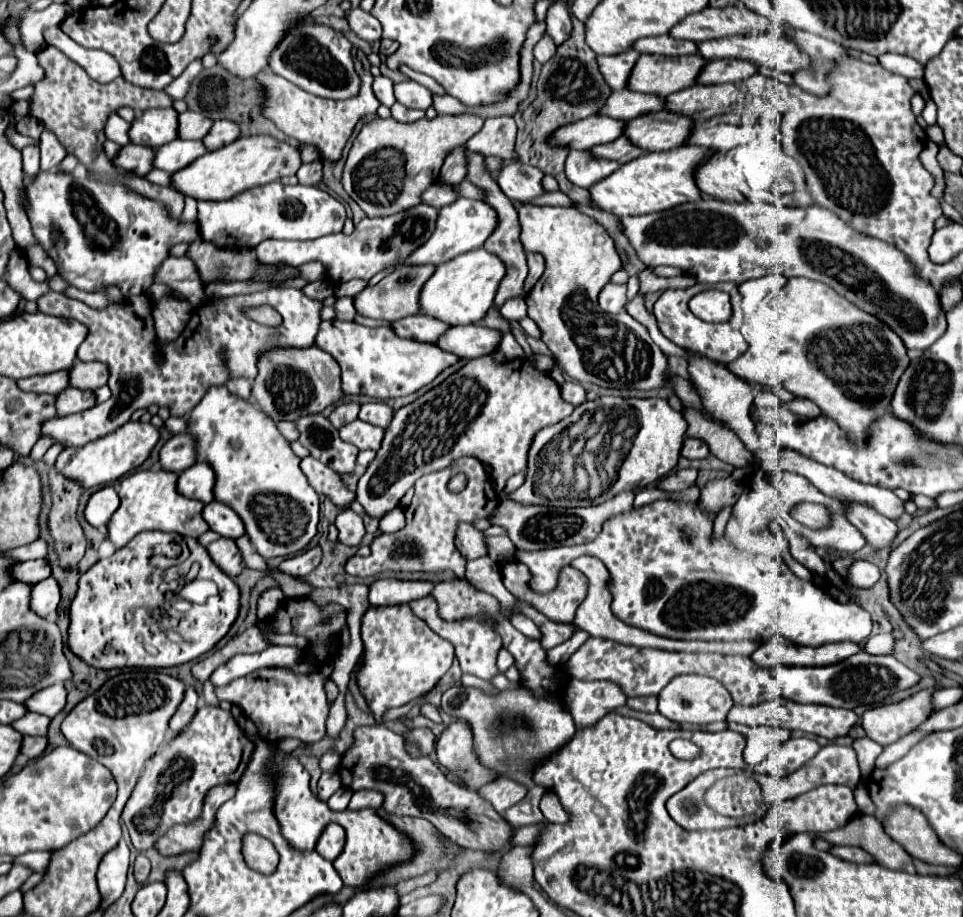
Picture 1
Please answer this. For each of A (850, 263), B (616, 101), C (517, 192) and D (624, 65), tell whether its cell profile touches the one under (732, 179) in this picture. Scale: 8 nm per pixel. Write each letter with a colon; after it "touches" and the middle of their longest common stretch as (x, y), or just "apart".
A: touches (728, 201)
B: apart
C: apart
D: apart

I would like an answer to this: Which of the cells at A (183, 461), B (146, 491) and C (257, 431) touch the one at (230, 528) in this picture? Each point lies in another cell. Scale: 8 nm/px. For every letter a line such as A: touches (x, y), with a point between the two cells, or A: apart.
A: apart
B: touches (203, 517)
C: touches (233, 511)

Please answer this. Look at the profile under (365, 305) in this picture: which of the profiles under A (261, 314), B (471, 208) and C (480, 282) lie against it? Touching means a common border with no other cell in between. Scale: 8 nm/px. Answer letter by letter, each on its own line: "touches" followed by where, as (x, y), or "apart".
A: apart
B: touches (418, 265)
C: touches (421, 288)

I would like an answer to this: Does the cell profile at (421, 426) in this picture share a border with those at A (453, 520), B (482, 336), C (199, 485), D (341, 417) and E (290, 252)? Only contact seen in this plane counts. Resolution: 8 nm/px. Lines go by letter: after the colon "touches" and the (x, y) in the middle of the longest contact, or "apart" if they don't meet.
A: touches (449, 465)
B: touches (478, 357)
C: apart
D: apart
E: apart

